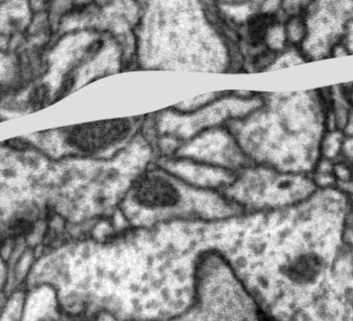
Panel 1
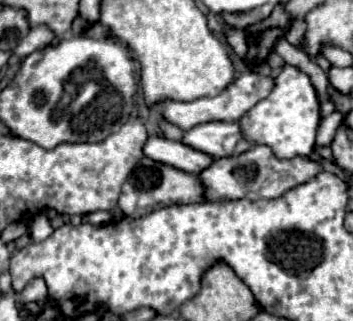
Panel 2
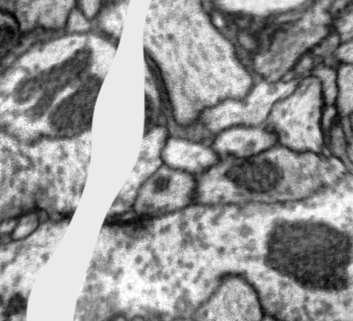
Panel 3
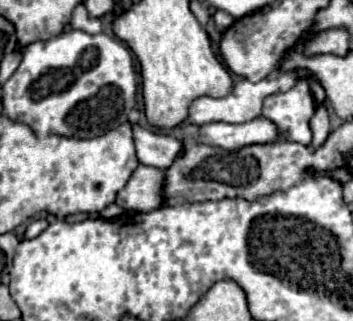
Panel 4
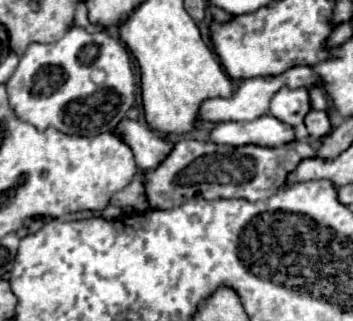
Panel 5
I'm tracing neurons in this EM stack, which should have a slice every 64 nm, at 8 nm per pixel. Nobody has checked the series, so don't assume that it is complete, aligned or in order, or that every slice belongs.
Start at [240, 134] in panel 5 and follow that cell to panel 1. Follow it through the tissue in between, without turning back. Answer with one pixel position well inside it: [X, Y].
[217, 146]

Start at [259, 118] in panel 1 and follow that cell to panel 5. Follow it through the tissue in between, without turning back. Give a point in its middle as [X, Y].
[288, 106]

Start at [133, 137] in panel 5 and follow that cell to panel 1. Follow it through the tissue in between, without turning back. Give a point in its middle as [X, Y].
[201, 176]

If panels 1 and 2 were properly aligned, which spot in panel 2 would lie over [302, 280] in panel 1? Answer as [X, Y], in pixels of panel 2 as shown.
[298, 267]

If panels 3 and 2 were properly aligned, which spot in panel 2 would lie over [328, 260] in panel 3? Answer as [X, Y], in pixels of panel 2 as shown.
[314, 257]

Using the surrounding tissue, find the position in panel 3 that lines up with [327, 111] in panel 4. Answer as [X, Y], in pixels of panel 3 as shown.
[331, 112]

